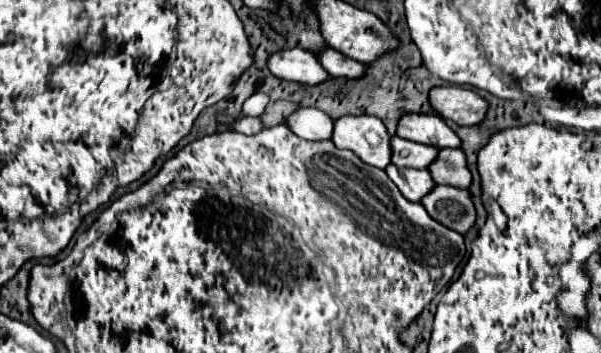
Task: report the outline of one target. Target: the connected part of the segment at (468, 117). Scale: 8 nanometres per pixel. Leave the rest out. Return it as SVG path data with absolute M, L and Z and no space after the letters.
M459 86L431 88L429 104L443 120L453 120L459 126L477 124L487 112L487 102L479 94Z

